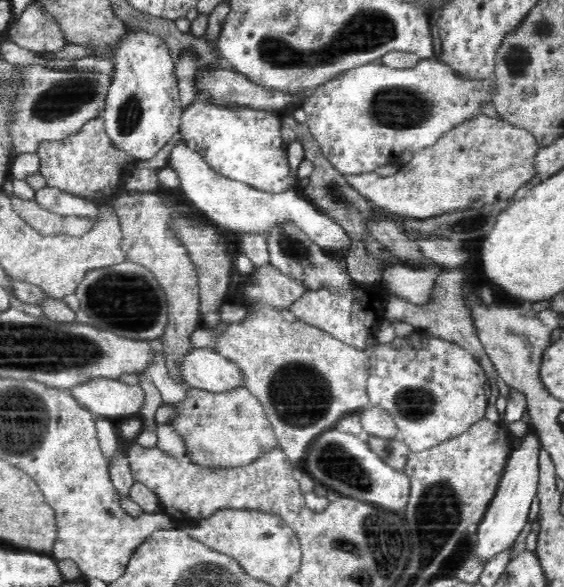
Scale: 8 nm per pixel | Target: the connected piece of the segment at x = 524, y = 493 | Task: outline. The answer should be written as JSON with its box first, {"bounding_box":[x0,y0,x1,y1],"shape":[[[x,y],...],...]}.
{"bounding_box":[472,431,544,561],"shape":[[[531,431],[522,439],[520,448],[511,452],[496,498],[492,500],[480,529],[473,536],[472,540],[476,543],[473,554],[476,556],[487,561],[516,543],[524,526],[529,522],[534,499],[539,498],[540,452],[542,451],[544,451],[542,439]]]}

